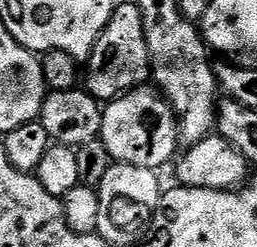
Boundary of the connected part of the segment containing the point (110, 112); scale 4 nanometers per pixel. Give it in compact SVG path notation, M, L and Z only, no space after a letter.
M152 85L135 87L103 108L100 139L113 161L156 171L177 158L178 124L163 95Z

